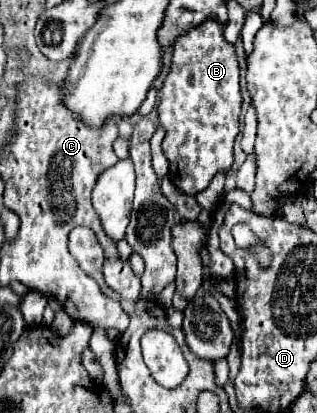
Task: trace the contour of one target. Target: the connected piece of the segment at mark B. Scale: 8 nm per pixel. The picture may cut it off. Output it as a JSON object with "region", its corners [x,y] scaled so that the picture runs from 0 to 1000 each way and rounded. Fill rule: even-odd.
{"region":[[[644,48],[549,107],[543,169],[505,223],[498,281],[524,310],[511,358],[536,392],[536,426],[580,470],[618,475],[681,416],[726,412],[738,392],[732,354],[757,320],[763,252],[751,174],[744,121],[707,97],[700,58],[681,48]]]}

